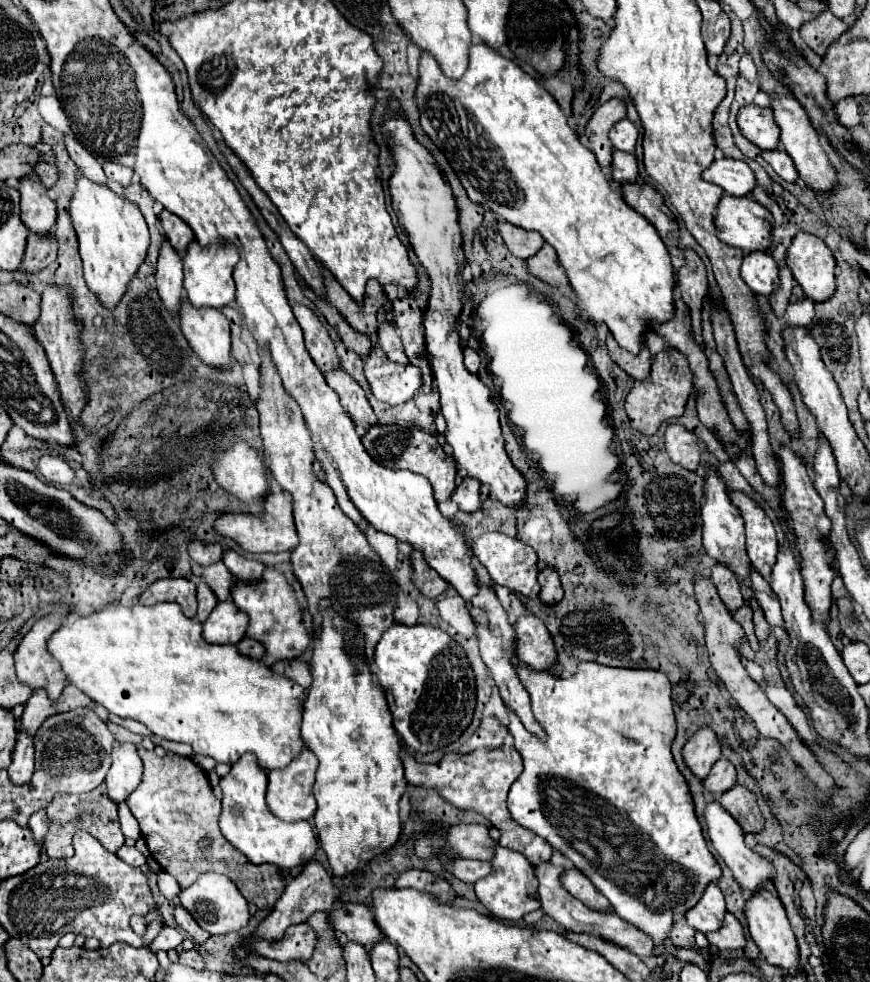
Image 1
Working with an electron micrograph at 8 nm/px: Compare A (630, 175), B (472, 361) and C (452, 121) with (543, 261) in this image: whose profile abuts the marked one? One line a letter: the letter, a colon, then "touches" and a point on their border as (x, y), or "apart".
A: apart
B: apart
C: touches (557, 257)

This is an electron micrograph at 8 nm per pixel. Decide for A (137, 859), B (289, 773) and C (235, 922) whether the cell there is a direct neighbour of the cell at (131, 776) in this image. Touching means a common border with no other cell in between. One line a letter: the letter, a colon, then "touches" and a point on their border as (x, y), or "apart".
A: apart
B: apart
C: apart

